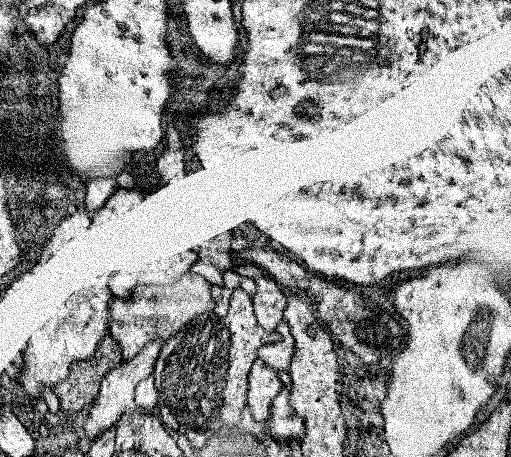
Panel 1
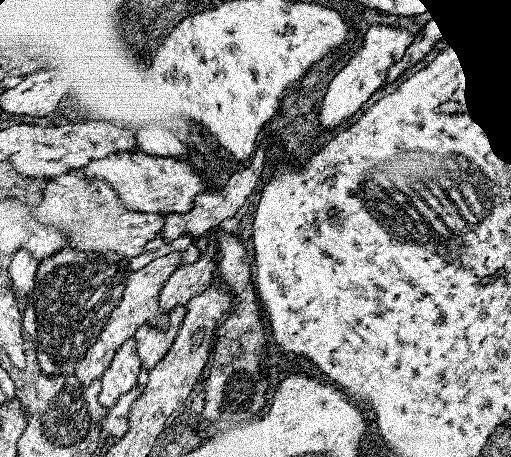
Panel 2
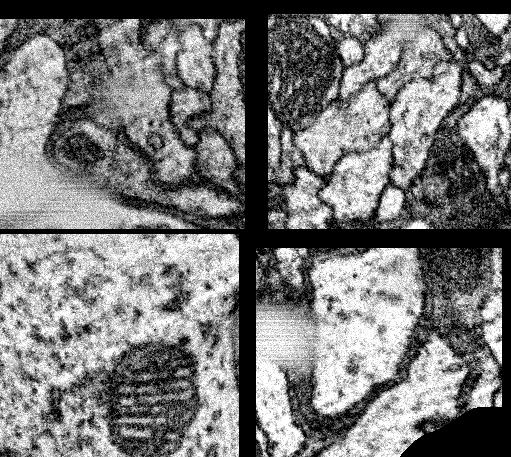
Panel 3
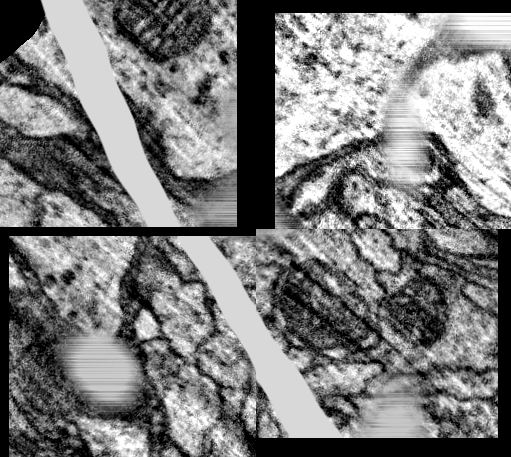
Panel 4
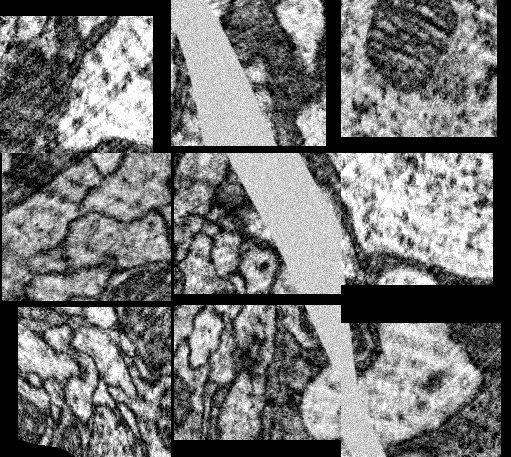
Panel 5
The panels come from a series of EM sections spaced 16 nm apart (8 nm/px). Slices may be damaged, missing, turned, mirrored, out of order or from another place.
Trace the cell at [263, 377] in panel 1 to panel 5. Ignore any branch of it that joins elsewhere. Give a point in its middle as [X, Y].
[204, 336]

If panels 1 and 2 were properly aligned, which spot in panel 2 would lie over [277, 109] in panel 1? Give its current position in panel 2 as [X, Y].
[319, 196]

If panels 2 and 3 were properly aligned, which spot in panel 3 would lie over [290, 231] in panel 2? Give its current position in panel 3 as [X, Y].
[190, 258]

